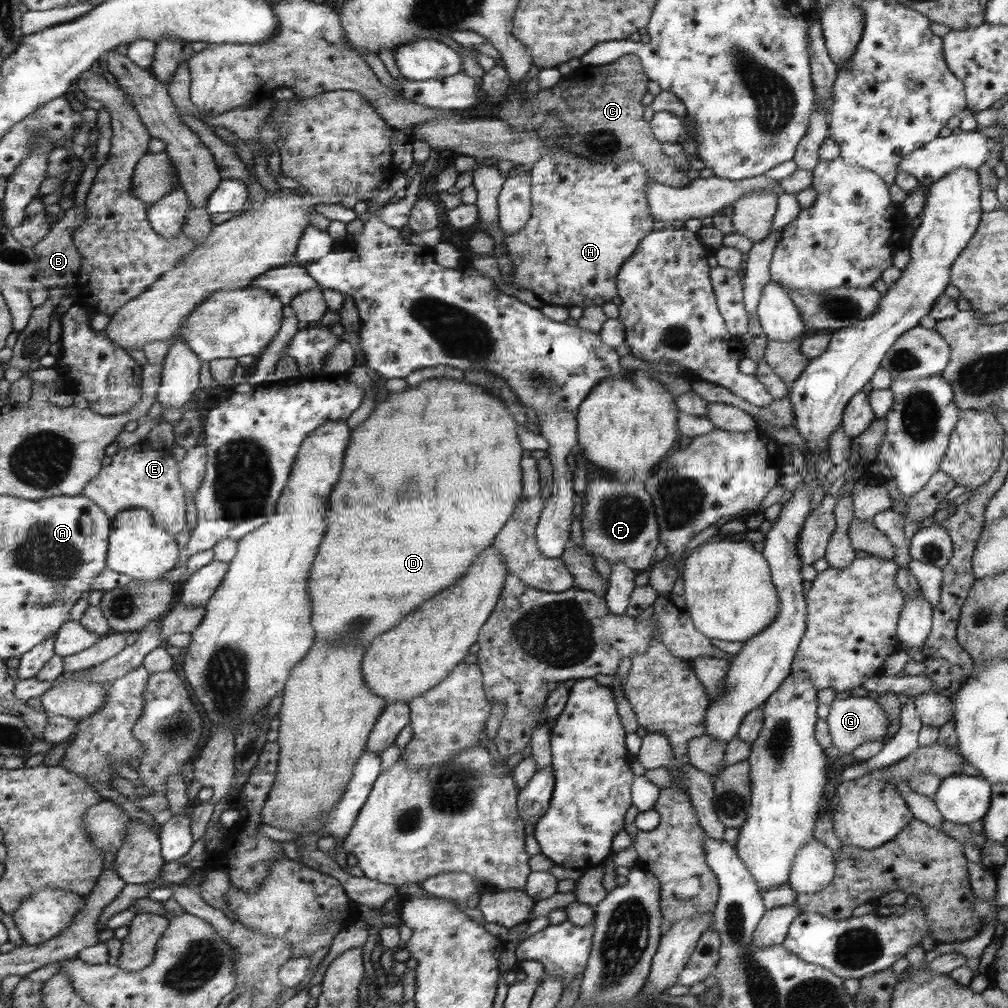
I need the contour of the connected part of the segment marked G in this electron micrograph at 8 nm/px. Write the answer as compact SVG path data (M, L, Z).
M875 696L846 697L835 699L828 709L825 718L833 746L843 754L849 754L853 748L864 742L882 740L886 733L886 716L883 709L876 703Z

